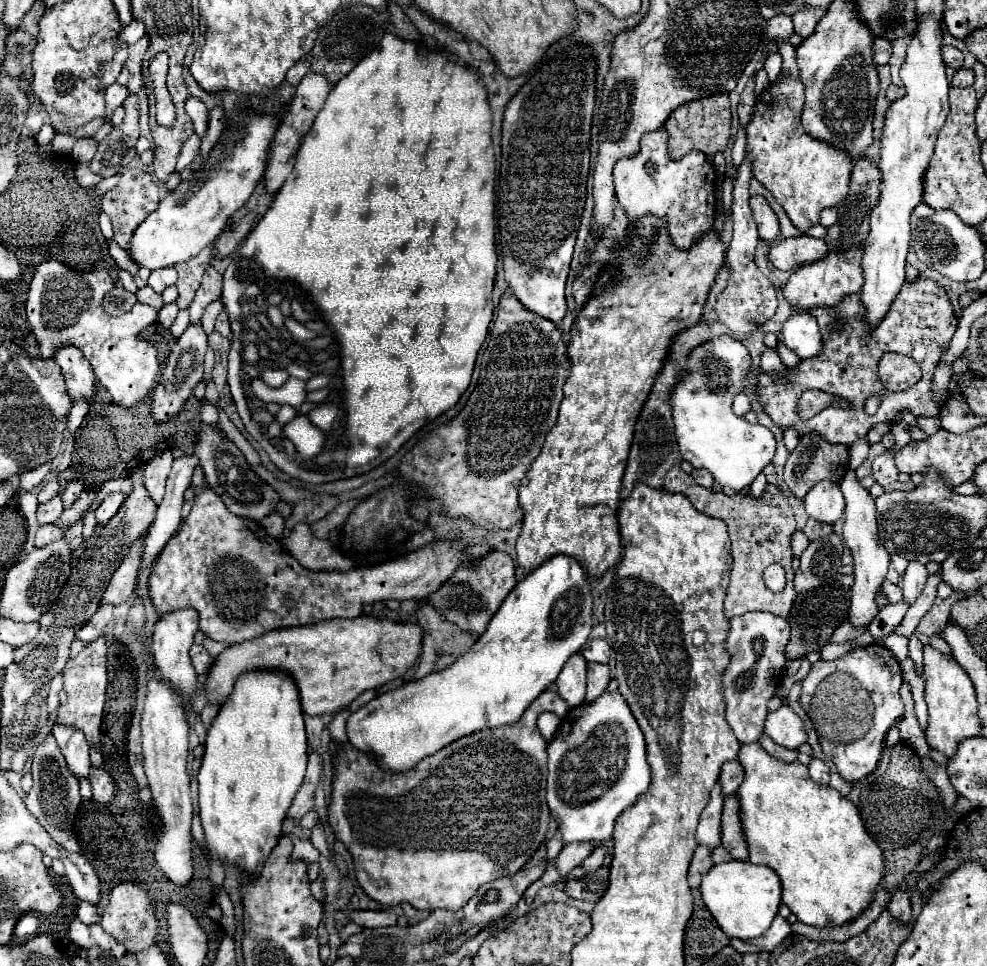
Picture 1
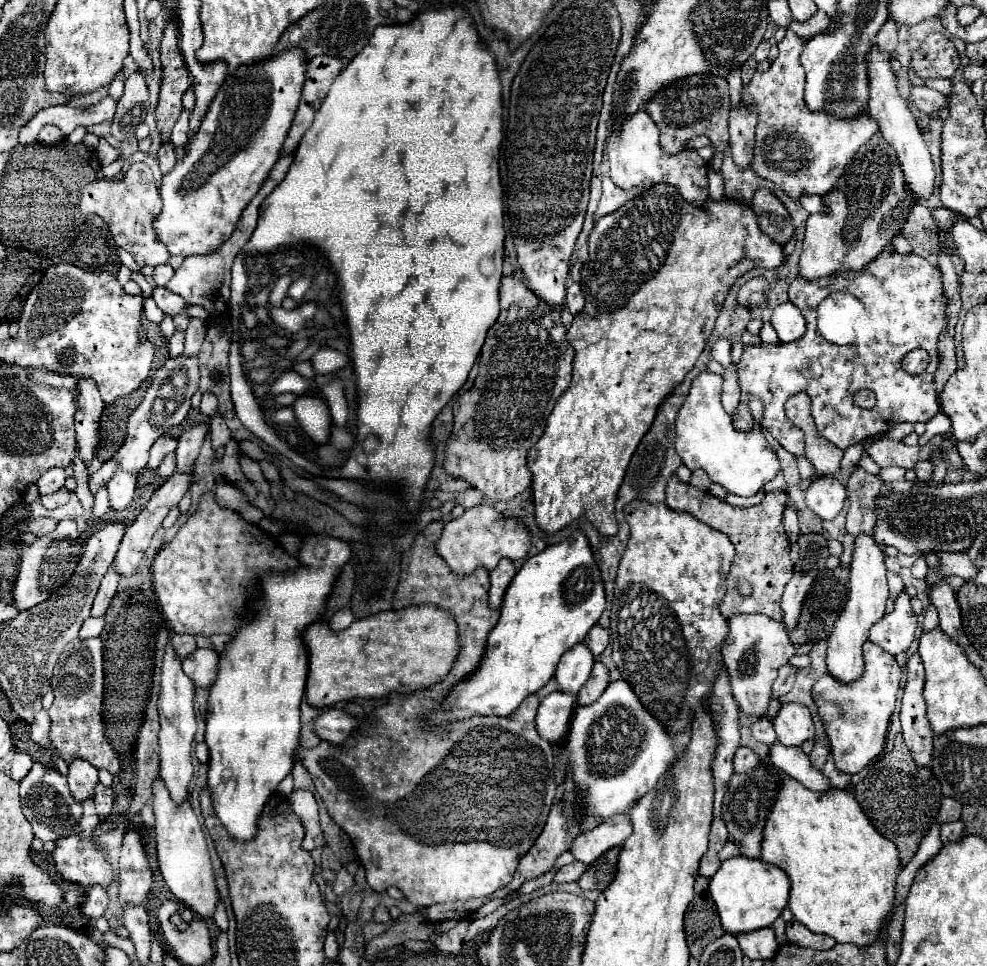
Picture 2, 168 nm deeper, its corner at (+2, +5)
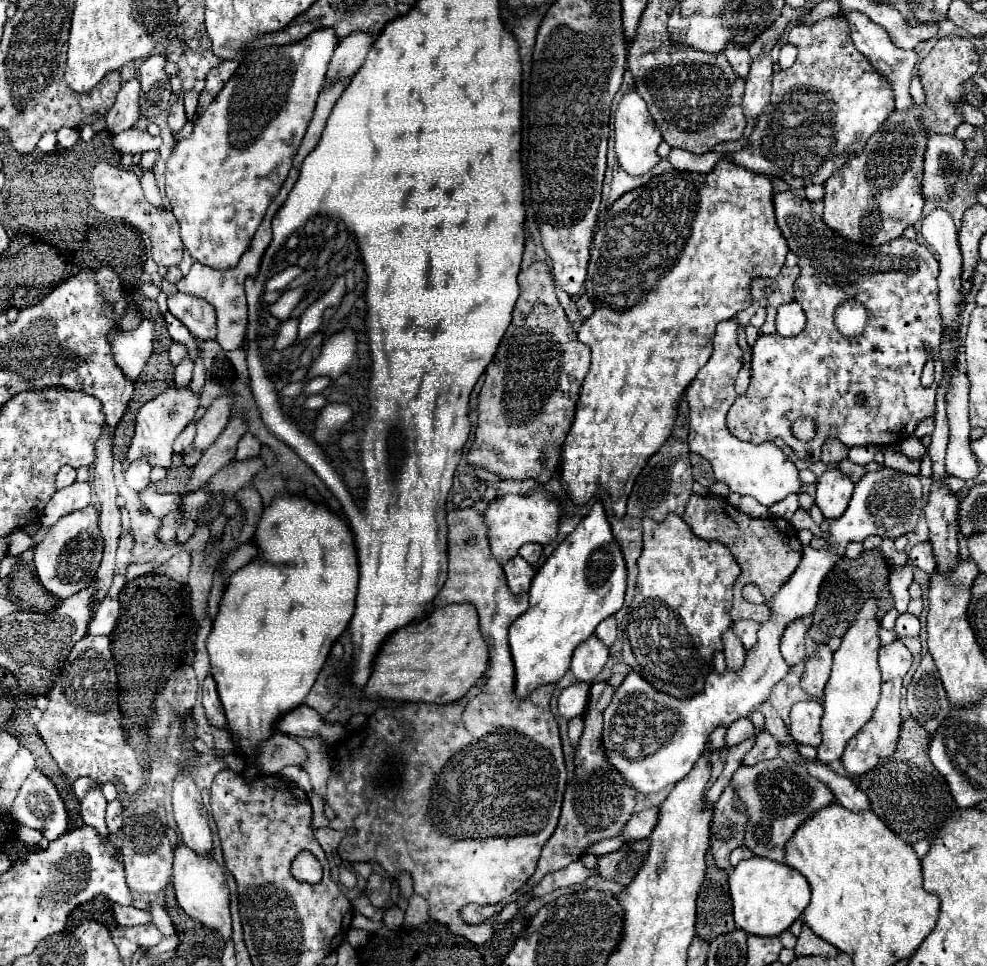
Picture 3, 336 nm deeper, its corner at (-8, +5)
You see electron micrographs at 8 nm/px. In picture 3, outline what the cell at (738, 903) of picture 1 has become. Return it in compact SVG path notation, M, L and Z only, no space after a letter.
M751 857L741 861L729 875L729 889L733 899L733 917L737 929L749 935L781 935L793 921L805 911L811 899L809 883L803 875L785 863L777 863L763 857Z

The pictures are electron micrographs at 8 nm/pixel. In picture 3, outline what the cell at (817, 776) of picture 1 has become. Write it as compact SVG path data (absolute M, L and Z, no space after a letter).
M875 599L865 601L855 623L843 635L841 647L833 655L833 671L825 685L825 697L823 697L825 701L823 703L825 713L821 719L823 741L817 747L817 759L823 763L841 759L847 741L855 733L859 733L859 729L871 719L871 713L875 711L875 705L879 701L879 691L881 691L881 673L877 665L879 621L875 613L877 613L877 601Z

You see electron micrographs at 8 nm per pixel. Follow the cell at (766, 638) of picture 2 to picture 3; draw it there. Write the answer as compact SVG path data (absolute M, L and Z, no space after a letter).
M743 619L743 621L733 623L733 631L743 641L745 649L751 649L757 643L757 629L759 629L759 623L755 623L755 621Z

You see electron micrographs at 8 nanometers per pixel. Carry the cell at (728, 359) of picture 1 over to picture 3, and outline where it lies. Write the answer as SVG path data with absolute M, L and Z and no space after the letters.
M731 319L719 323L713 337L713 355L685 391L685 399L689 403L689 449L707 459L715 477L725 481L733 493L751 495L761 505L771 507L773 503L783 501L787 495L799 493L803 483L797 467L775 443L753 445L739 441L725 425L725 415L737 397L733 383L741 369L741 355L743 351L737 345L737 323Z

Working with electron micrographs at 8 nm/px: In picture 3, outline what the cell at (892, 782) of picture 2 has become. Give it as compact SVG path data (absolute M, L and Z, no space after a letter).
M907 717L901 723L901 739L895 753L881 759L875 769L865 773L859 781L859 787L871 801L871 811L905 843L915 843L931 837L957 807L947 781L929 761L929 743L931 735L919 725L919 721L915 721L915 717Z

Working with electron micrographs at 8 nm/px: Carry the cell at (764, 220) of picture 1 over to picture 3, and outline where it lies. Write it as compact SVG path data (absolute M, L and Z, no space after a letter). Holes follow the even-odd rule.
M791 191L775 195L775 215L789 249L799 257L801 273L795 281L795 301L801 303L807 325L803 333L795 337L781 337L776 333L761 335L755 341L751 359L751 385L735 399L727 413L729 431L737 439L755 445L779 437L795 451L799 459L807 463L819 461L825 439L839 439L847 447L859 447L895 445L899 439L911 437L917 423L935 413L935 391L943 379L943 361L939 361L939 343L943 331L937 301L937 259L927 249L927 245L919 245L917 241L909 241L905 237L897 237L883 245L851 243L839 237L839 233L833 229L827 229L819 215L813 215L809 199L799 199ZM843 297L855 297L855 301L863 301L863 305L867 305L867 329L855 339L845 339L835 333L833 313L835 305L839 305ZM929 357L935 363L935 381L931 387L923 389L921 371ZM857 395L865 395L863 405L859 403ZM801 415L813 417L817 423L817 435L809 443L801 443L791 435L791 423Z

